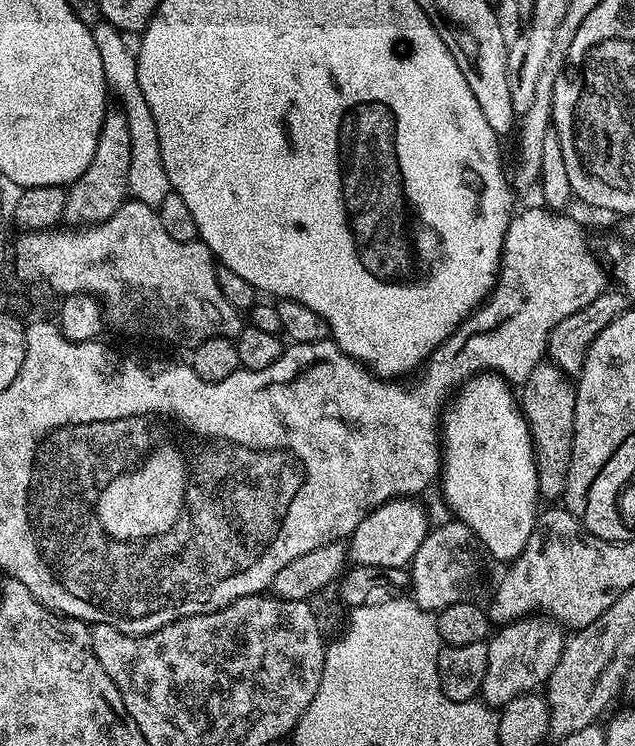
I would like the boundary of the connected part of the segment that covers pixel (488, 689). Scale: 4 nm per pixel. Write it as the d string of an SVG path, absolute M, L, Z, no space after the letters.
M533 614L514 620L491 633L488 645L488 661L486 662L486 678L480 687L480 696L485 704L503 706L518 698L524 692L535 692L541 686L547 685L554 666L558 666L558 658L562 658L566 632L555 620L543 615Z

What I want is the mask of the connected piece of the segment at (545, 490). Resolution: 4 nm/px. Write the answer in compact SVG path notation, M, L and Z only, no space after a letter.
M542 362L530 370L530 378L519 389L518 403L530 430L541 497L548 502L559 501L568 481L574 446L576 385L556 364Z

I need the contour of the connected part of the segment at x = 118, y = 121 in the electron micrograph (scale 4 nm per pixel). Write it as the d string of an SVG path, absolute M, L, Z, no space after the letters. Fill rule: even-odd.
M108 110L104 113L104 125L98 134L98 146L94 146L94 158L90 158L90 166L86 166L86 170L82 170L82 174L67 189L63 223L68 226L87 226L101 224L113 216L129 199L129 178L130 134L126 126L126 114L119 110Z

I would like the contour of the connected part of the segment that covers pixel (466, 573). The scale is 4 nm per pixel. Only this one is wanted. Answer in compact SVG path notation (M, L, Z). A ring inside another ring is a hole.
M458 519L447 524L437 524L428 537L418 546L410 565L410 599L422 610L441 612L454 602L462 602L473 594L472 587L480 576L480 552L478 541L470 526Z

